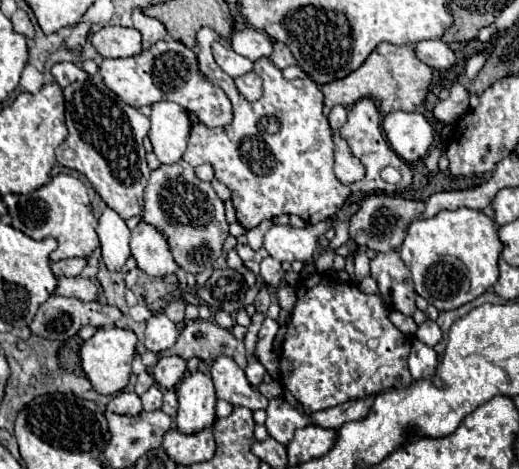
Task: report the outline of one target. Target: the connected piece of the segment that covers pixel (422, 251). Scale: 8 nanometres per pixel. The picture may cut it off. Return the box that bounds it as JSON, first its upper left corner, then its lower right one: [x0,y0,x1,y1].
[400,207,502,311]

